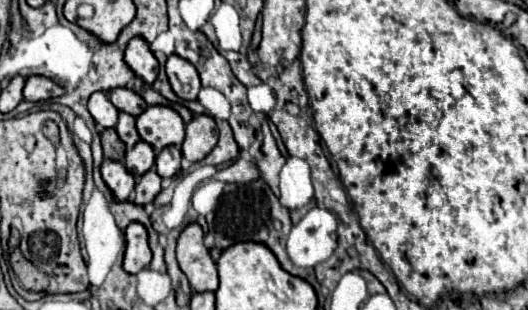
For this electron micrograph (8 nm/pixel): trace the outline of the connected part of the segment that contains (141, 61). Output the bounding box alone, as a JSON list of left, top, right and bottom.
[123,38,157,86]

